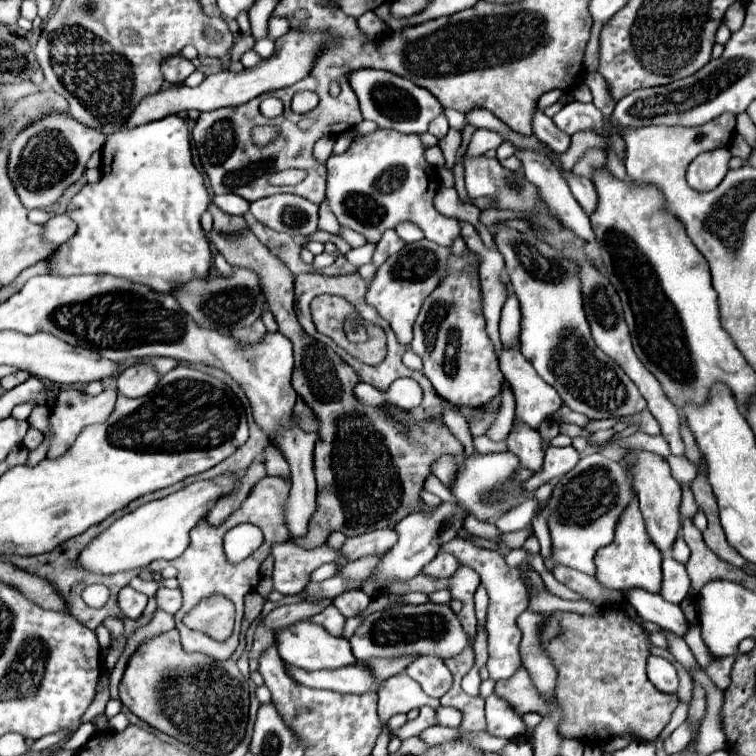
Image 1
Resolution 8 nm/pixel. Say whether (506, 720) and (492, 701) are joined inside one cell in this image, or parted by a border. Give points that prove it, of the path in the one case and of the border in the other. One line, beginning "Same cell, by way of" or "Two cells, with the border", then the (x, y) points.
Same cell, by way of (495, 713)

